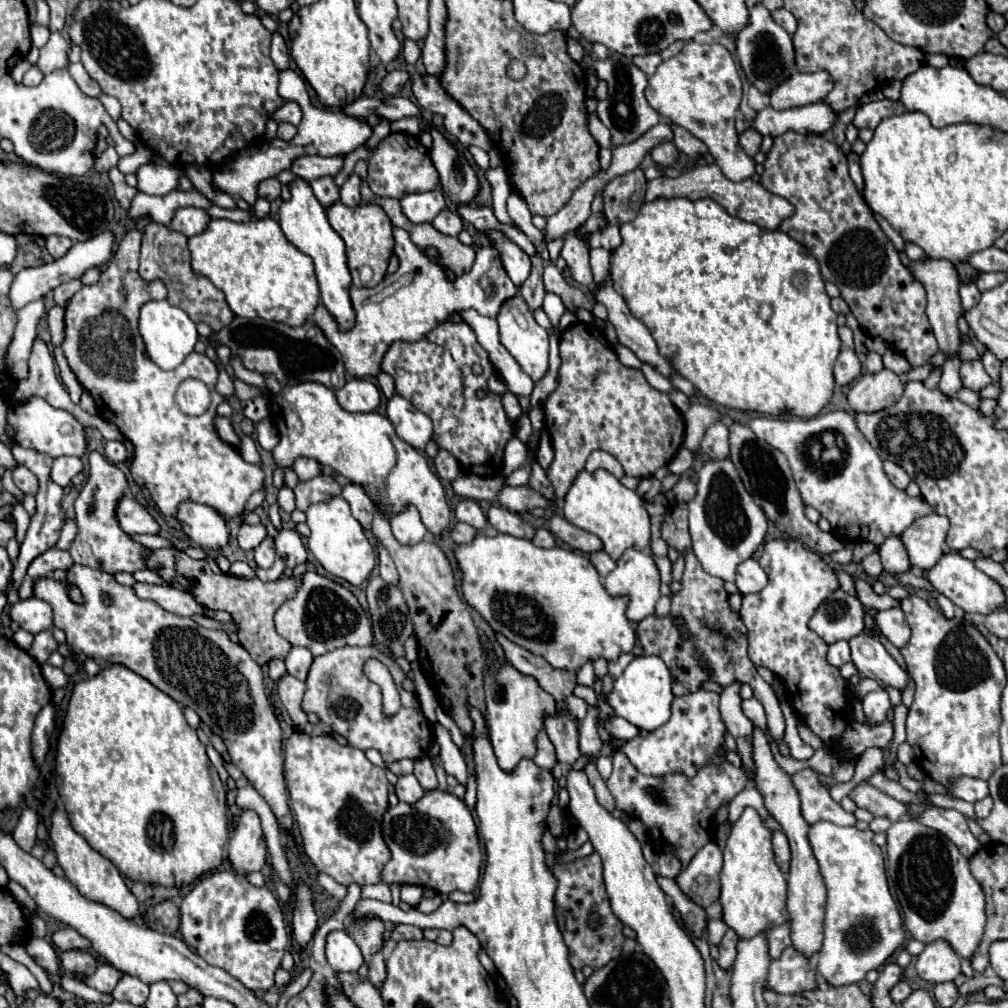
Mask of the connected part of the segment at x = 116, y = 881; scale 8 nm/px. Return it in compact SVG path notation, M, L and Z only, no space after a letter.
M54 811L52 813L52 825L50 825L50 841L52 841L52 847L56 851L56 859L58 859L58 865L64 869L66 873L66 879L70 883L74 883L74 887L80 891L80 895L84 895L86 899L90 901L96 901L96 903L102 903L110 909L114 909L116 913L120 913L122 917L126 919L132 919L136 913L138 913L138 901L136 897L132 895L132 891L126 887L122 875L118 873L118 869L108 861L104 859L100 853L96 853L84 837L80 837L64 811Z

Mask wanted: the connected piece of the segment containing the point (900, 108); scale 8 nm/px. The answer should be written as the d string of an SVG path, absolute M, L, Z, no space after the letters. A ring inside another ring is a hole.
M882 99L882 101L872 101L866 105L860 105L856 115L854 115L854 125L858 129L868 127L868 129L876 129L878 123L884 117L892 117L892 115L902 115L906 109L900 101L890 101L890 99Z

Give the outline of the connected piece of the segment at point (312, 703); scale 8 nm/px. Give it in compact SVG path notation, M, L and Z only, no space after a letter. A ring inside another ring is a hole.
M342 647L332 653L320 655L312 661L312 667L306 677L306 693L302 699L302 709L306 713L316 713L320 721L328 723L336 733L344 735L348 743L356 749L378 749L384 763L392 763L396 759L418 759L428 753L428 747L434 739L434 729L428 723L426 729L426 717L420 709L416 693L408 693L402 687L404 681L402 669L396 665L389 655L378 651L376 647ZM368 659L378 659L385 664L398 688L402 707L396 715L386 715L382 711L382 691L376 683L372 683L364 675L364 663ZM424 743L424 749L422 749Z

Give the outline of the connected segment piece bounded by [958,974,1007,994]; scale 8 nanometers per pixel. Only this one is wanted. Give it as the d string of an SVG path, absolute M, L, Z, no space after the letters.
M996 974L990 976L982 975L967 979L967 982L964 982L962 985L960 985L958 990L961 994L973 994L975 992L984 990L990 984L998 985L1005 992L1007 992L1007 988L1003 980L1000 979Z

